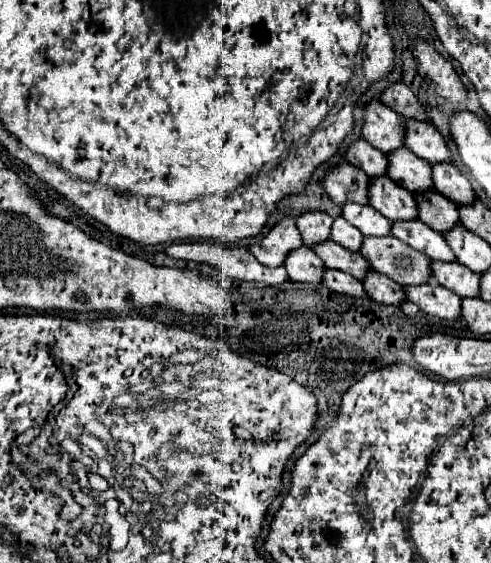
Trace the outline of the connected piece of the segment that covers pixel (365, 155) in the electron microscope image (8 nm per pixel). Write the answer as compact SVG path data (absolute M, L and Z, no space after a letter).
M364 139L356 141L348 149L346 161L352 163L354 167L362 169L368 177L386 175L386 169L388 169L388 157L382 155L382 151L376 151L376 147L372 147L370 143L366 143Z

